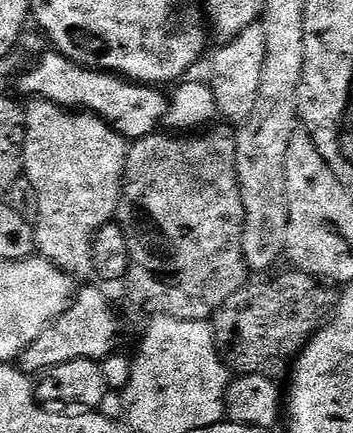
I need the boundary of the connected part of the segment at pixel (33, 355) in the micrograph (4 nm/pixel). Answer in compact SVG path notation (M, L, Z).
M89 286L82 294L80 291L76 295L69 309L41 333L39 340L35 340L21 353L19 366L28 375L37 376L40 370L48 372L53 366L80 358L104 360L118 349L116 346L120 338L121 322L108 296Z

